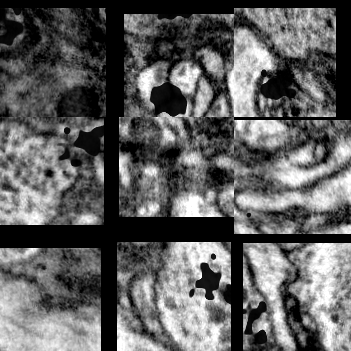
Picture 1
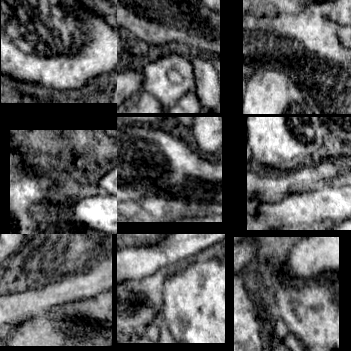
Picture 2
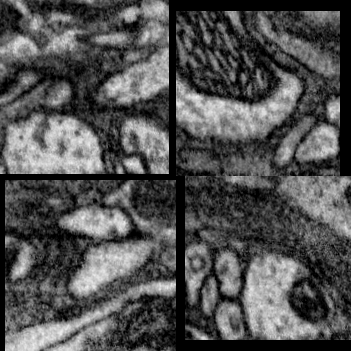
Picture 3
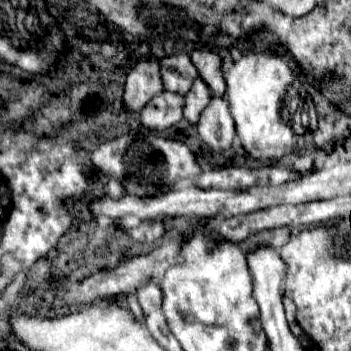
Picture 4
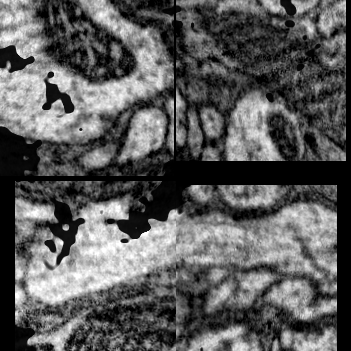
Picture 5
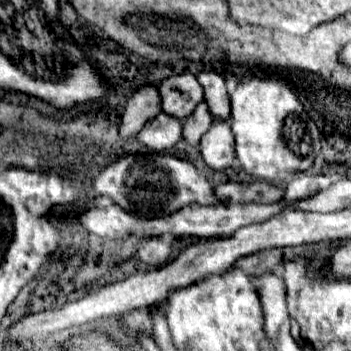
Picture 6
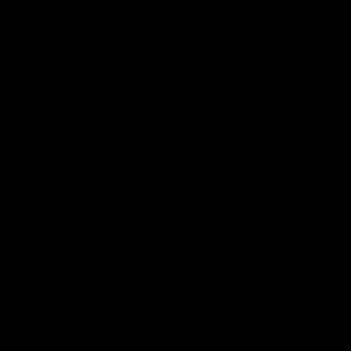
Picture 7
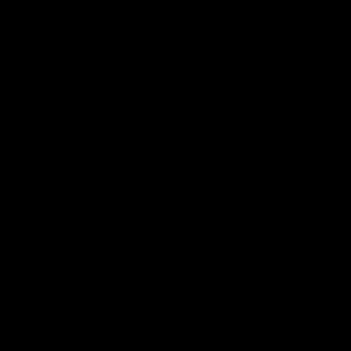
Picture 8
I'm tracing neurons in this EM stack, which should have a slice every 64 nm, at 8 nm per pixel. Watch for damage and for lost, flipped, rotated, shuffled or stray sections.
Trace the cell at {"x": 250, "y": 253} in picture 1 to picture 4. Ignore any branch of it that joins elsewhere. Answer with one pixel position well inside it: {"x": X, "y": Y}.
{"x": 269, "y": 273}

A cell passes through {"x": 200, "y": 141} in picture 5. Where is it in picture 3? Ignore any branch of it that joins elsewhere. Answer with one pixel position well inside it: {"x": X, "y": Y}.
{"x": 211, "y": 294}

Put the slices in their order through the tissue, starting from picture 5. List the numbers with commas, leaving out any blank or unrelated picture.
5, 3, 2, 6, 4, 1

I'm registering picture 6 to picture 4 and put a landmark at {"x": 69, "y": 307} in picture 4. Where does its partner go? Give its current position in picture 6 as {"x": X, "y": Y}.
{"x": 72, "y": 322}

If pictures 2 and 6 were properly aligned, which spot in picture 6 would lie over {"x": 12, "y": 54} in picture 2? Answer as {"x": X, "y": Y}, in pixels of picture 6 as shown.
{"x": 18, "y": 82}

